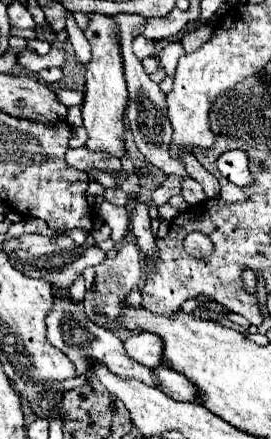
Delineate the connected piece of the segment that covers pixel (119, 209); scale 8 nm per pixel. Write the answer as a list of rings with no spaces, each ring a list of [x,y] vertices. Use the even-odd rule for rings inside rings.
[[[105,200],[105,202],[99,206],[99,214],[101,214],[101,218],[105,220],[105,224],[109,224],[111,230],[113,230],[111,238],[113,238],[115,242],[121,242],[123,236],[127,236],[127,232],[129,232],[127,210],[125,210],[123,206],[113,206],[113,204],[109,204],[109,202]]]

